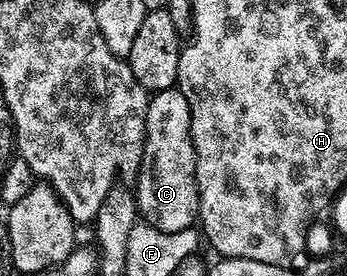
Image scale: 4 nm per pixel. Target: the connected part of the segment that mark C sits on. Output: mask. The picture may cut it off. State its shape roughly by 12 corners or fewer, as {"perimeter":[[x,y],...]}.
{"perimeter":[[177,88],[150,95],[133,186],[161,232],[199,217],[191,109]]}

